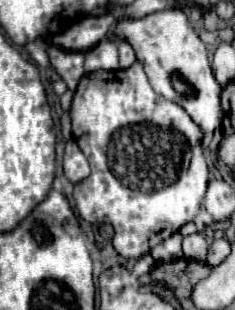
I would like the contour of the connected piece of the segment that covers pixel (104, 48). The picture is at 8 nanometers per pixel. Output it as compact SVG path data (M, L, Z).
M111 39L99 41L93 49L85 51L85 71L97 71L97 69L119 69L119 53L117 45Z

